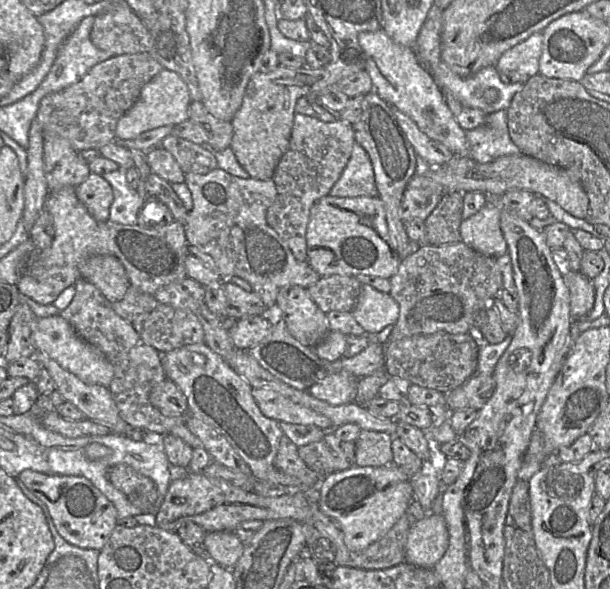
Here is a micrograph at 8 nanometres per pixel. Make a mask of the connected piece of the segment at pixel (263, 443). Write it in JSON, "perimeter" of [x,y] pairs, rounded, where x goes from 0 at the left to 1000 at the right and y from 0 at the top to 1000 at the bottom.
{"perimeter":[[[336,581],[330,582],[330,584],[303,586],[295,591],[277,596],[274,599],[267,599],[266,601],[266,620],[267,620],[272,640],[277,642],[279,645],[282,645],[305,672],[307,681],[308,681],[308,691],[310,691],[308,699],[311,703],[315,703],[316,706],[333,713],[334,716],[348,722],[352,728],[356,728],[356,732],[359,732],[364,739],[367,739],[370,742],[370,745],[375,749],[375,752],[380,756],[380,759],[385,762],[385,766],[407,788],[407,791],[410,793],[410,796],[413,800],[415,808],[420,813],[439,818],[444,825],[451,827],[456,832],[464,832],[464,830],[457,830],[452,823],[449,823],[443,818],[443,800],[446,800],[448,796],[452,795],[449,789],[449,781],[451,781],[451,776],[452,776],[452,771],[456,766],[459,745],[464,739],[464,733],[462,733],[461,727],[457,725],[456,715],[438,710],[436,706],[433,706],[430,703],[420,681],[415,676],[415,671],[413,671],[415,659],[410,655],[410,652],[405,647],[402,647],[393,637],[390,637],[390,633],[374,618],[374,615],[370,615],[362,604],[359,604],[357,601],[349,598],[339,587],[339,584]]]}

